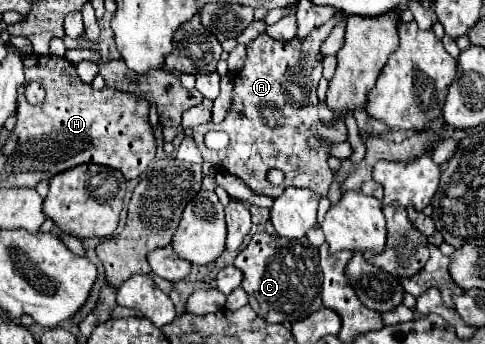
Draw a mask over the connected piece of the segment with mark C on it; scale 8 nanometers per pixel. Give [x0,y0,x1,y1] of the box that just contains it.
[233,233,321,323]

